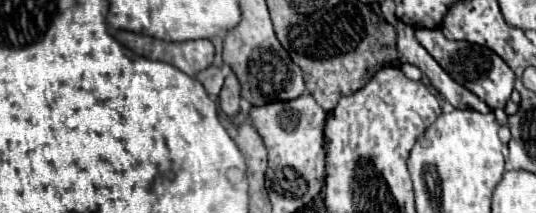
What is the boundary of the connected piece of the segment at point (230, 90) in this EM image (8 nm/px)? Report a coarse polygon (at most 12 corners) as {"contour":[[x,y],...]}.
{"contour":[[230,73],[220,91],[220,107],[228,117],[238,115],[240,83]]}

